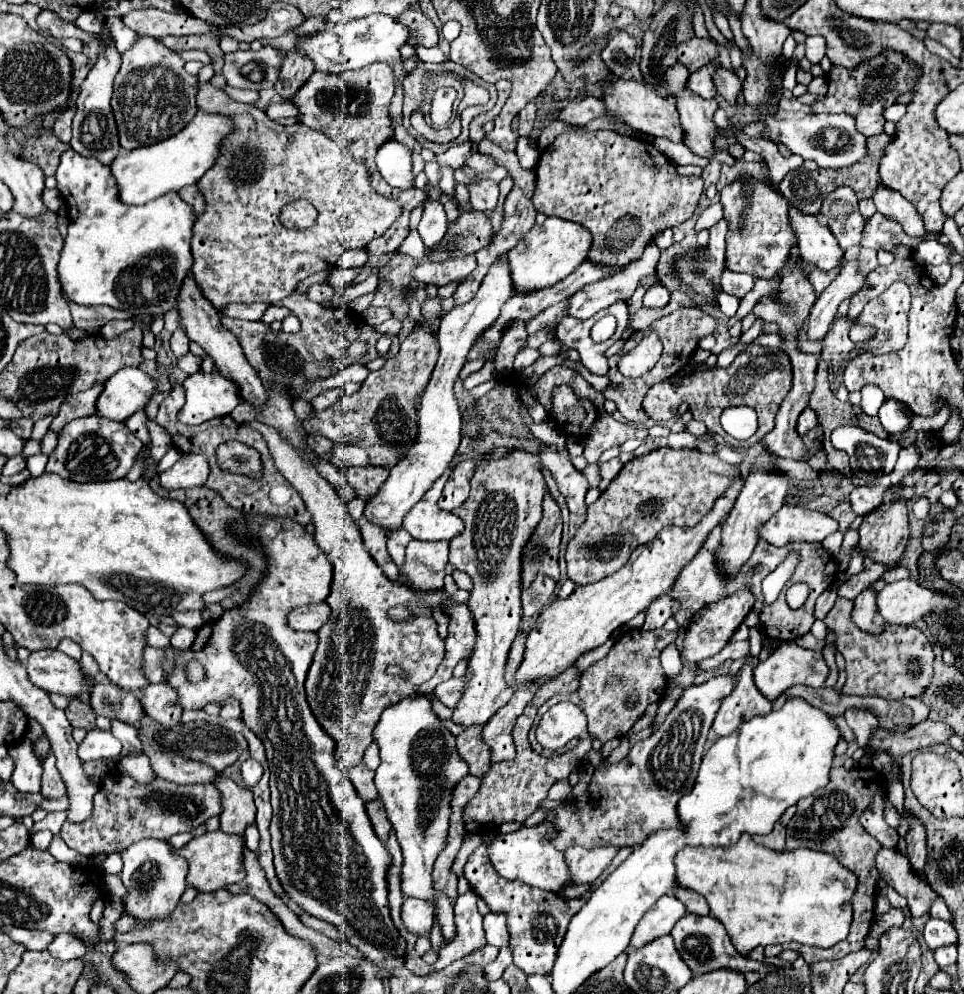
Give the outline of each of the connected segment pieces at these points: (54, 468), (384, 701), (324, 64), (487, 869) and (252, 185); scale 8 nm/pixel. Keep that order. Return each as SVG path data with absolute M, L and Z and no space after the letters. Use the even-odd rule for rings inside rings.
M89 416L89 418L79 418L69 422L65 430L59 434L59 444L55 452L49 456L45 472L59 474L61 478L73 480L73 482L105 482L105 480L119 480L125 478L125 474L131 470L135 456L143 448L143 442L135 438L131 432L127 432L125 424L105 420L99 416ZM115 432L125 432L127 440L125 444L115 446L113 444L113 434Z
M263 422L251 424L265 436L279 472L303 496L303 502L313 516L315 542L333 564L331 592L325 600L331 608L331 616L329 622L317 630L319 646L307 672L305 690L313 716L335 740L337 762L349 768L361 762L363 752L373 742L373 730L381 718L381 712L405 698L417 696L419 686L435 674L443 660L445 642L437 634L437 624L431 616L431 608L421 604L409 588L393 584L373 562L371 554L363 546L357 524L349 518L347 506L341 502L333 486L323 480L319 472L277 434L275 428ZM397 604L415 606L415 620L407 624L391 622L387 618L387 610ZM399 662L401 668L411 674L409 680L389 676L385 672L389 664Z
M371 16L371 18L353 20L353 22L339 22L335 26L325 28L319 34L313 34L311 38L303 36L303 40L297 42L295 48L301 50L301 54L309 54L309 60L315 64L315 70L325 70L333 74L363 68L373 62L387 62L395 68L397 84L401 84L405 74L399 62L399 46L405 42L407 42L407 30L405 26L397 24L395 18Z
M477 848L469 856L465 864L465 878L469 880L473 892L479 894L493 912L507 914L515 966L527 976L547 974L549 966L553 966L553 954L557 954L557 946L561 946L561 938L565 936L565 926L569 924L569 918L573 918L573 914L585 904L585 898L565 900L561 894L541 892L521 882L505 882L505 878L501 878L493 866L489 866L485 848Z
M199 80L197 106L207 114L223 114L233 122L233 132L221 142L219 158L197 182L197 188L205 198L205 212L197 216L191 238L191 272L203 294L217 310L231 302L277 304L287 298L301 280L333 266L345 250L365 248L373 238L383 236L401 216L403 208L397 200L375 192L369 168L363 162L357 162L347 148L339 146L323 132L311 130L303 122L281 126L255 104L235 102L225 90L215 88L211 82ZM295 200L307 200L315 206L315 226L291 230L279 222L281 208Z

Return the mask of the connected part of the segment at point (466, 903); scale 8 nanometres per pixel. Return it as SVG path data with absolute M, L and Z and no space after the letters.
M469 890L455 902L457 942L445 944L439 950L439 960L431 966L431 972L439 972L455 960L461 960L487 944L483 932L483 916L477 910L477 896Z

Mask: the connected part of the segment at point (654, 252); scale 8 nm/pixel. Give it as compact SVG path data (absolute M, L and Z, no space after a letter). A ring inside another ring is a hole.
M651 240L647 246L645 246L645 252L641 258L629 262L627 266L623 266L619 272L607 276L607 278L601 278L597 282L591 282L587 286L583 286L581 290L577 290L571 298L569 298L569 310L567 310L567 316L573 316L577 320L587 320L591 316L595 316L597 312L609 308L611 304L619 302L619 300L629 300L633 296L633 292L637 290L639 282L645 278L645 276L651 276L657 272L657 262L659 262L659 256L661 256L661 250L657 248L655 240Z

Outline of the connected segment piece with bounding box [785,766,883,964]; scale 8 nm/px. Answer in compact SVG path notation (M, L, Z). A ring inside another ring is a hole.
M843 766L839 768L831 768L831 780L825 788L817 790L815 794L803 798L797 802L797 814L791 818L789 826L787 826L787 848L785 850L795 850L795 848L811 848L811 850L821 850L821 852L827 852L827 854L833 854L841 866L845 866L847 870L851 870L855 876L857 876L857 890L853 894L853 922L851 922L851 932L847 936L845 942L839 942L837 946L829 948L829 950L819 950L819 948L809 948L809 946L803 946L803 944L789 944L791 950L795 950L801 958L805 958L807 964L813 964L817 960L837 960L837 958L843 958L845 954L849 952L855 952L855 950L861 950L863 944L865 944L865 938L869 934L869 928L871 928L871 922L873 922L873 904L875 904L875 888L877 888L877 882L879 882L879 872L877 872L877 866L875 866L875 854L877 850L881 848L879 842L875 838L871 838L867 834L867 830L859 824L859 816L863 810L867 810L869 802L873 802L873 794L877 790L883 790L883 786L879 784L879 780L875 776L881 776L877 774L875 770L871 768L853 768L853 770L845 770Z

